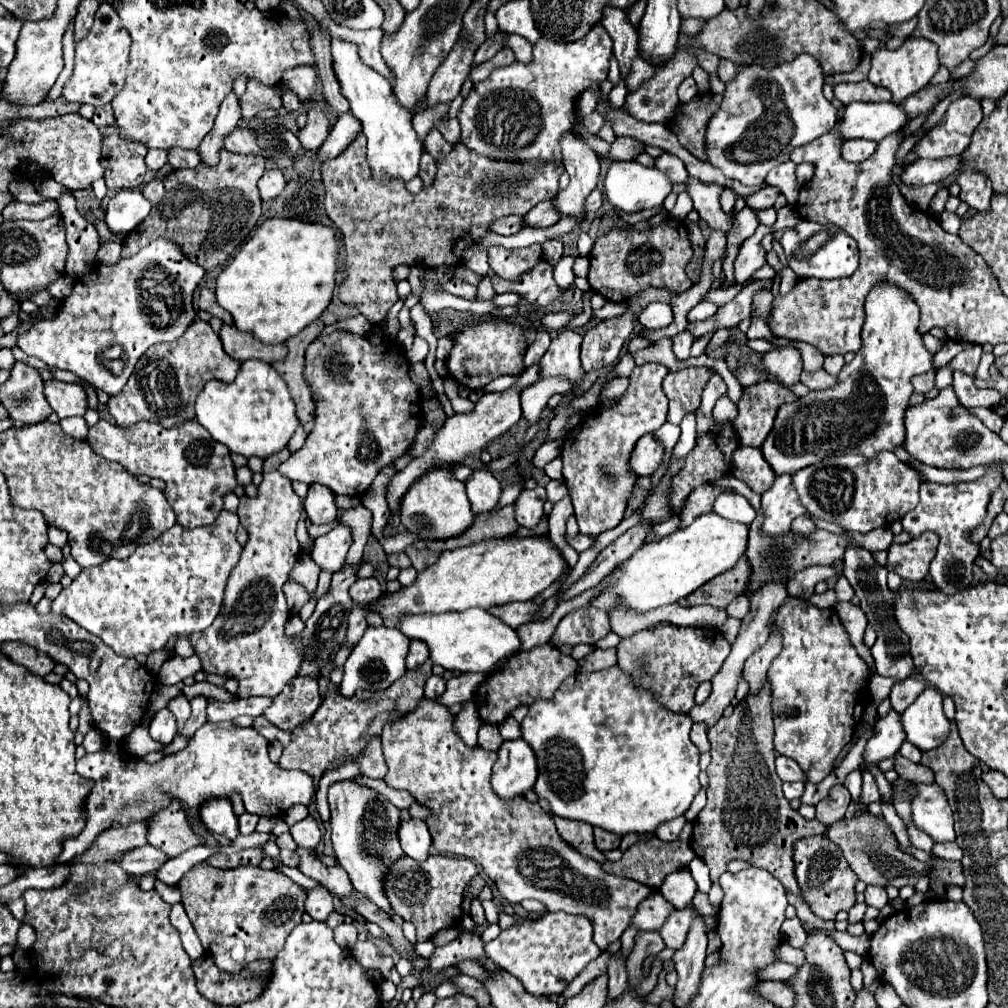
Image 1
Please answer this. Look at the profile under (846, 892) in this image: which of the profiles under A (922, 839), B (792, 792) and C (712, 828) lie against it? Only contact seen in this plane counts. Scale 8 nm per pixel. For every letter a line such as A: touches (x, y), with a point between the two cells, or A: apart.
A: apart
B: apart
C: touches (793, 859)

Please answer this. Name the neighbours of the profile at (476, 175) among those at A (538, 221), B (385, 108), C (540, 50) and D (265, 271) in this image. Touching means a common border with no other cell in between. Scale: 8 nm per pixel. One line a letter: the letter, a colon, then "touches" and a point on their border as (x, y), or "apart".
A: touches (536, 205)
B: touches (369, 166)
C: touches (492, 159)
D: touches (338, 236)

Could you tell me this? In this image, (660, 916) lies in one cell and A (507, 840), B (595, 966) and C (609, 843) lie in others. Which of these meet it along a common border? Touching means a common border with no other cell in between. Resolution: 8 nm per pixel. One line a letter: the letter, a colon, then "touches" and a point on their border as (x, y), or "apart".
A: touches (639, 904)
B: apart
C: apart

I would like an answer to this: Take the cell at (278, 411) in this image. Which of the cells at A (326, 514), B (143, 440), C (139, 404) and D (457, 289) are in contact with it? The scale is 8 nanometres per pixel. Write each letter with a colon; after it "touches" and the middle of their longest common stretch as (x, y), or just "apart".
A: apart
B: touches (211, 436)
C: touches (209, 380)
D: apart

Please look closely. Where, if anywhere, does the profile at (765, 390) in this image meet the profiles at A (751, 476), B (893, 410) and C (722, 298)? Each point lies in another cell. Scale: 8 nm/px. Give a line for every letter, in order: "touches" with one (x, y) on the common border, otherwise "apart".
A: touches (750, 446)
B: touches (775, 418)
C: apart

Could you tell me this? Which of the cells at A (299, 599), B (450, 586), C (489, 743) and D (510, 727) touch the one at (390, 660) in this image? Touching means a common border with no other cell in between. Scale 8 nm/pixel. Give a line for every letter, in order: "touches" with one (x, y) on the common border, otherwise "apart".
A: apart
B: touches (361, 636)
C: apart
D: apart

